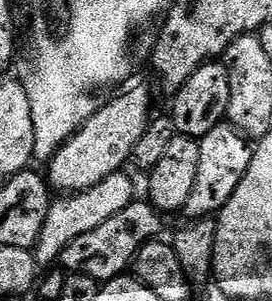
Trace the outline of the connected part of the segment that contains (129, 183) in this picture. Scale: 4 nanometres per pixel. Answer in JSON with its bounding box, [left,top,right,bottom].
[32,171,135,266]

